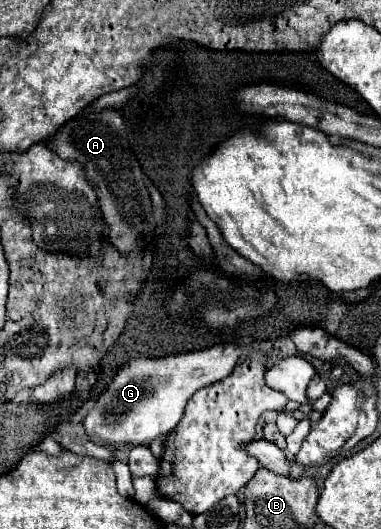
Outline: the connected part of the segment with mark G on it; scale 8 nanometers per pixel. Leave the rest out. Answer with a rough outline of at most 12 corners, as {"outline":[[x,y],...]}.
{"outline":[[241,346],[131,358],[87,412],[103,444],[149,446]]}

